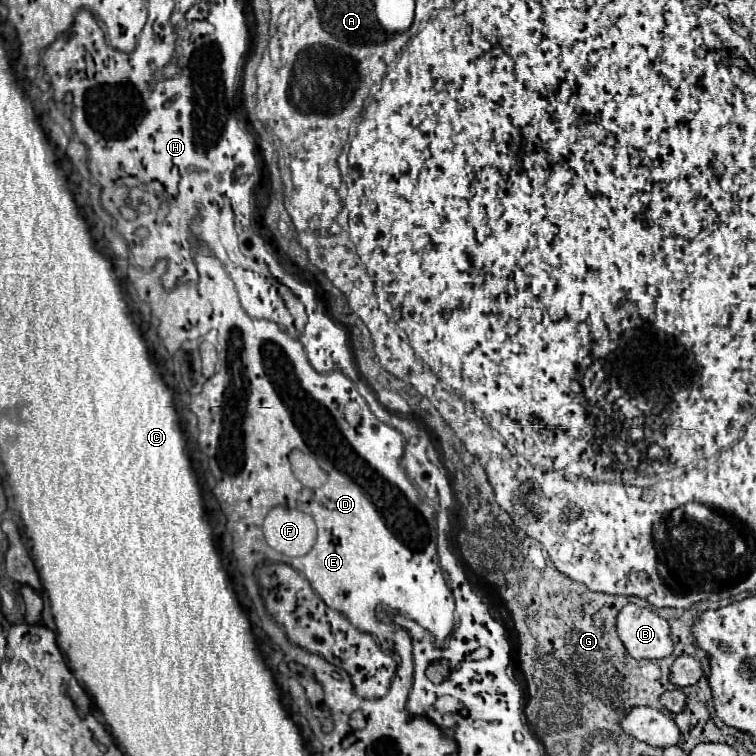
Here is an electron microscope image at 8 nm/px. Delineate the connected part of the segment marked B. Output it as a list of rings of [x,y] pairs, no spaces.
[[[626,605],[618,613],[618,637],[634,659],[664,659],[674,651],[670,625],[650,609]]]

